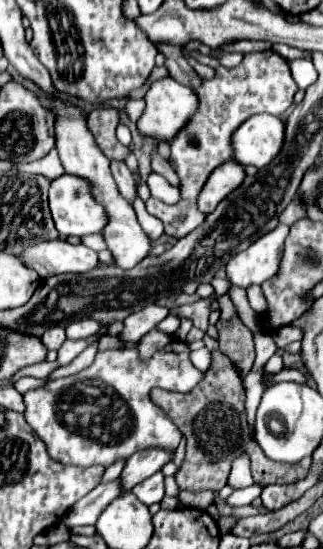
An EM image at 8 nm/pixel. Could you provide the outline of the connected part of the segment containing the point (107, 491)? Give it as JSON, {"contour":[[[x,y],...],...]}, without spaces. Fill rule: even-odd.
{"contour":[[[120,478],[100,484],[96,486],[90,494],[86,494],[86,498],[78,500],[66,514],[64,522],[66,526],[74,528],[74,526],[94,526],[98,516],[102,514],[102,510],[118,496],[122,496],[122,486],[120,486]]]}

